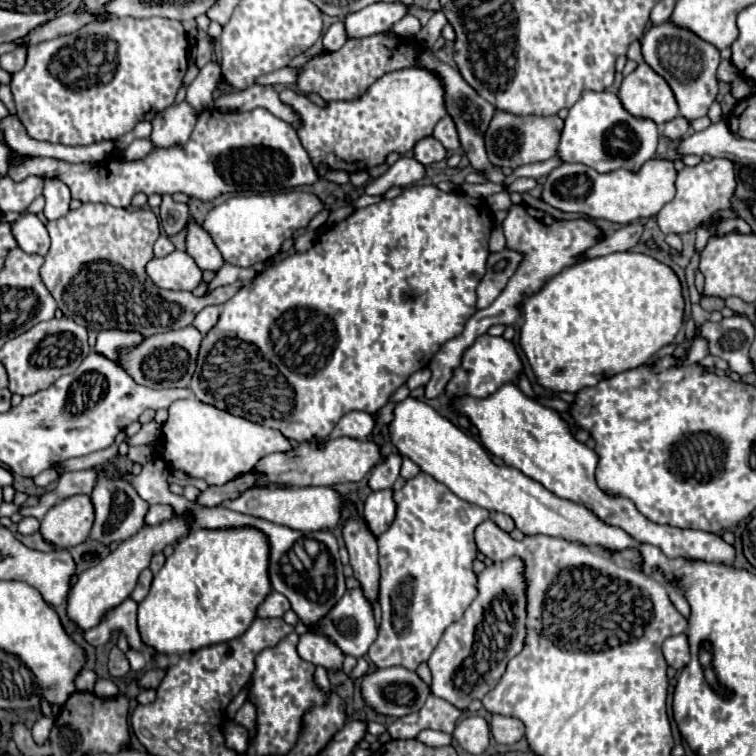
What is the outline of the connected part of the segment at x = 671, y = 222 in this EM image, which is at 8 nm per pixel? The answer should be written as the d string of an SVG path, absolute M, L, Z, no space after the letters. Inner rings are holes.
M713 158L709 162L701 162L693 168L685 166L679 174L677 174L677 194L671 202L667 202L659 214L657 214L657 222L659 228L665 234L683 234L689 232L697 226L701 226L703 222L709 222L713 212L717 210L729 210L729 200L733 196L735 190L735 174L733 174L733 162L725 160L725 158Z

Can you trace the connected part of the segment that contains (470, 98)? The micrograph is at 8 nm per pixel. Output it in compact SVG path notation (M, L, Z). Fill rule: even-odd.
M425 52L425 54L421 56L421 66L423 66L423 68L429 68L429 70L433 70L433 72L437 72L437 74L441 76L443 86L445 86L447 112L449 112L449 116L451 116L451 118L455 120L455 124L457 124L457 132L459 132L459 138L461 138L461 148L465 150L465 154L467 154L471 166L473 166L475 170L483 172L483 176L485 176L489 182L501 184L501 182L505 180L505 176L503 176L503 172L501 172L499 168L493 168L493 166L489 164L487 152L485 152L485 144L483 144L483 136L485 136L485 130L487 130L487 126L489 126L489 122L491 122L491 116L495 114L495 108L491 108L491 104L489 104L485 98L481 98L481 96L463 80L463 76L459 74L459 70L455 70L455 68L443 64L443 62L441 62L439 58L435 58L433 54Z

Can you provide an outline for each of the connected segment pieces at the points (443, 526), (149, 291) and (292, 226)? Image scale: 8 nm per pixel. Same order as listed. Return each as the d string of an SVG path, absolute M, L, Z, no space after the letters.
M419 472L409 478L403 488L393 490L393 500L397 504L397 514L387 532L377 538L379 544L379 604L381 604L381 628L379 638L369 648L369 658L377 668L403 666L415 670L421 662L427 662L433 646L441 640L445 628L457 622L465 608L477 596L477 576L473 572L473 560L477 558L477 544L473 538L475 528L491 518L491 512L457 498L447 486L433 480L433 476Z
M83 204L79 210L71 210L59 220L47 222L47 230L51 234L51 248L45 256L45 264L41 268L41 278L53 298L57 300L59 310L77 320L77 324L101 332L101 330L127 330L139 332L143 336L169 332L185 328L193 322L195 314L209 304L225 304L239 288L241 282L231 286L219 286L207 296L193 296L191 292L173 292L161 290L149 280L145 272L145 264L153 258L153 244L159 238L159 220L151 212L151 208L115 208L111 204Z
M296 189L280 192L277 194L241 194L225 200L223 204L211 208L203 220L203 230L215 240L215 246L219 248L219 252L223 254L223 258L233 264L233 266L253 266L257 262L267 260L269 256L273 256L275 252L279 252L281 244L293 236L293 232L297 232L299 228L307 228L311 218L315 214L319 214L325 205L332 205L336 201L329 204L323 204L323 200L319 200L315 194L301 192Z

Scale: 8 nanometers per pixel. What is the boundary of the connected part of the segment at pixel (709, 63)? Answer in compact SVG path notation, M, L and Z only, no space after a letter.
M669 20L665 24L651 26L641 38L641 46L645 62L659 76L663 76L673 88L681 116L685 116L689 122L707 116L707 110L719 92L717 86L717 66L721 62L719 50L713 48L713 44L701 40L697 34L689 32L687 28L677 28Z

